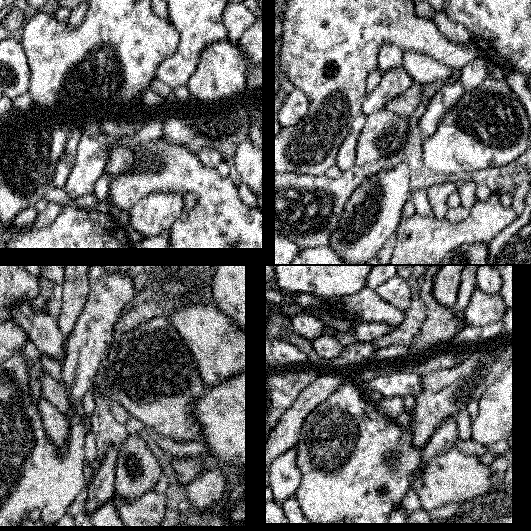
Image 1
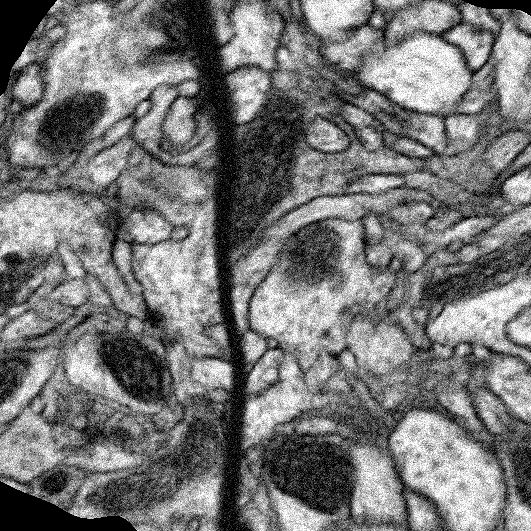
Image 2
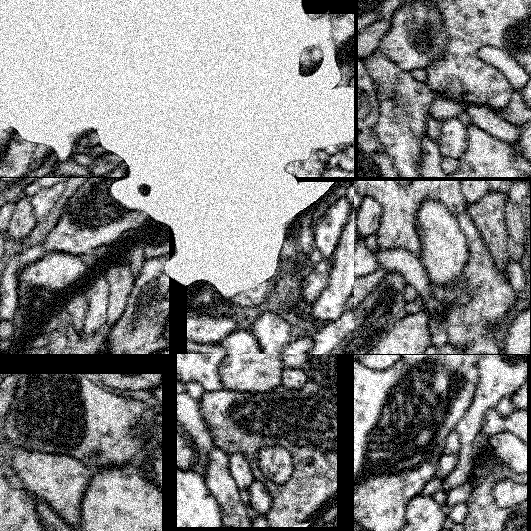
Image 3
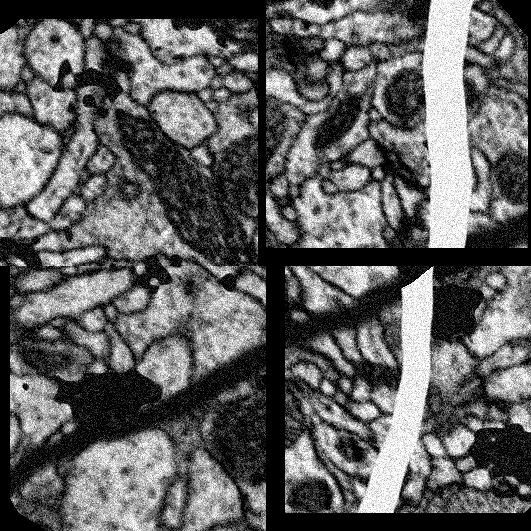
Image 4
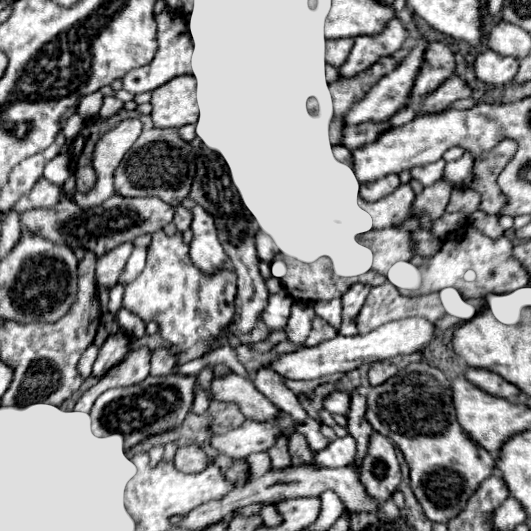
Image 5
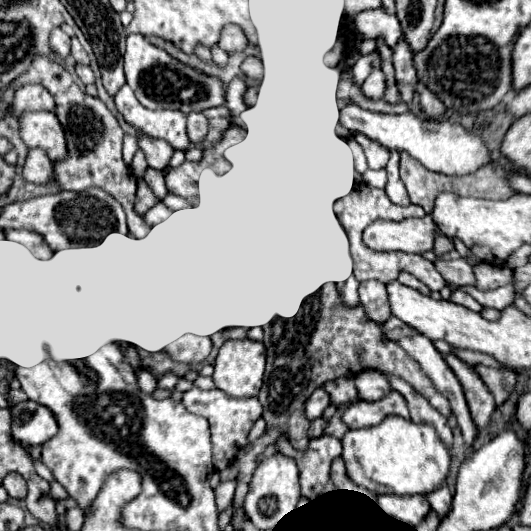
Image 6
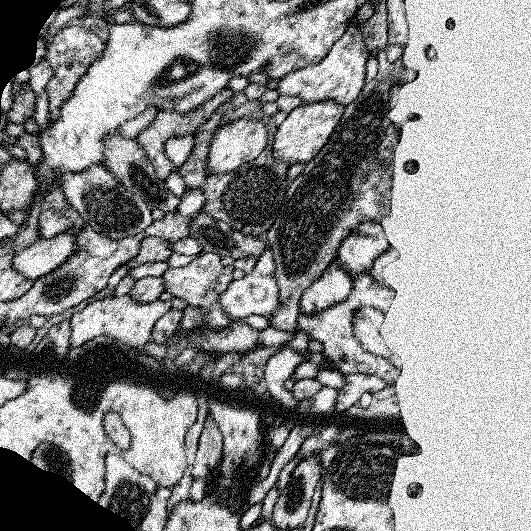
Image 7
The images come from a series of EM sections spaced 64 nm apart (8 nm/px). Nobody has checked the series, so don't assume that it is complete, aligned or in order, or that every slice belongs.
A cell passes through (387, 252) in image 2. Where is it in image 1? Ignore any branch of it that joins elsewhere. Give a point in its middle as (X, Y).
(391, 408)

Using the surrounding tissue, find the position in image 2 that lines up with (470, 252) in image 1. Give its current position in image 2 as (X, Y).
(75, 475)

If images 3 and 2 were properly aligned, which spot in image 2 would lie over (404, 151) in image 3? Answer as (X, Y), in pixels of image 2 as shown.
(193, 194)

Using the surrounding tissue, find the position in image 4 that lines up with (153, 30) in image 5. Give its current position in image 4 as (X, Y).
(143, 40)

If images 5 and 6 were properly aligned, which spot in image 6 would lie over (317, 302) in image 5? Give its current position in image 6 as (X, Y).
(368, 182)

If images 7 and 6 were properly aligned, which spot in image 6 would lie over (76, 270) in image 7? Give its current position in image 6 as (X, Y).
(90, 145)

